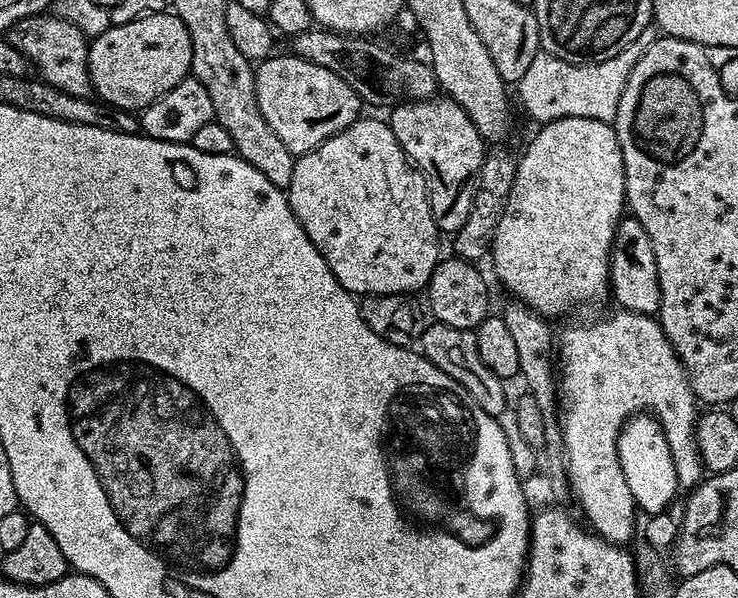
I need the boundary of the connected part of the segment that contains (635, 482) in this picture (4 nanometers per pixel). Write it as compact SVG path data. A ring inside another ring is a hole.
M637 413L629 419L619 434L618 454L626 486L637 509L649 516L667 511L677 490L680 490L680 483L669 442L656 418L647 413Z

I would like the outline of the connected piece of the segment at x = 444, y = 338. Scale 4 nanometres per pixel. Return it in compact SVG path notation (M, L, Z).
M439 322L429 323L424 329L422 338L418 341L418 348L431 364L438 366L438 370L442 370L454 382L458 382L458 386L464 388L464 393L478 407L486 410L486 414L498 418L509 407L510 396L508 400L507 394L504 393L505 381L500 380L498 374L494 374L494 370L486 366L486 362L482 362L473 329L446 326Z

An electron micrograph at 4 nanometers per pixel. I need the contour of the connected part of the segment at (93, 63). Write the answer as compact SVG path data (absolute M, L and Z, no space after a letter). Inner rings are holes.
M165 10L134 22L113 24L88 45L88 73L92 92L103 103L125 110L150 107L162 94L174 90L192 70L192 47L186 26Z

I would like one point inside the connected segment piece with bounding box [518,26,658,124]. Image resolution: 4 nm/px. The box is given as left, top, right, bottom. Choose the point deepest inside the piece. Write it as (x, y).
(552, 88)

